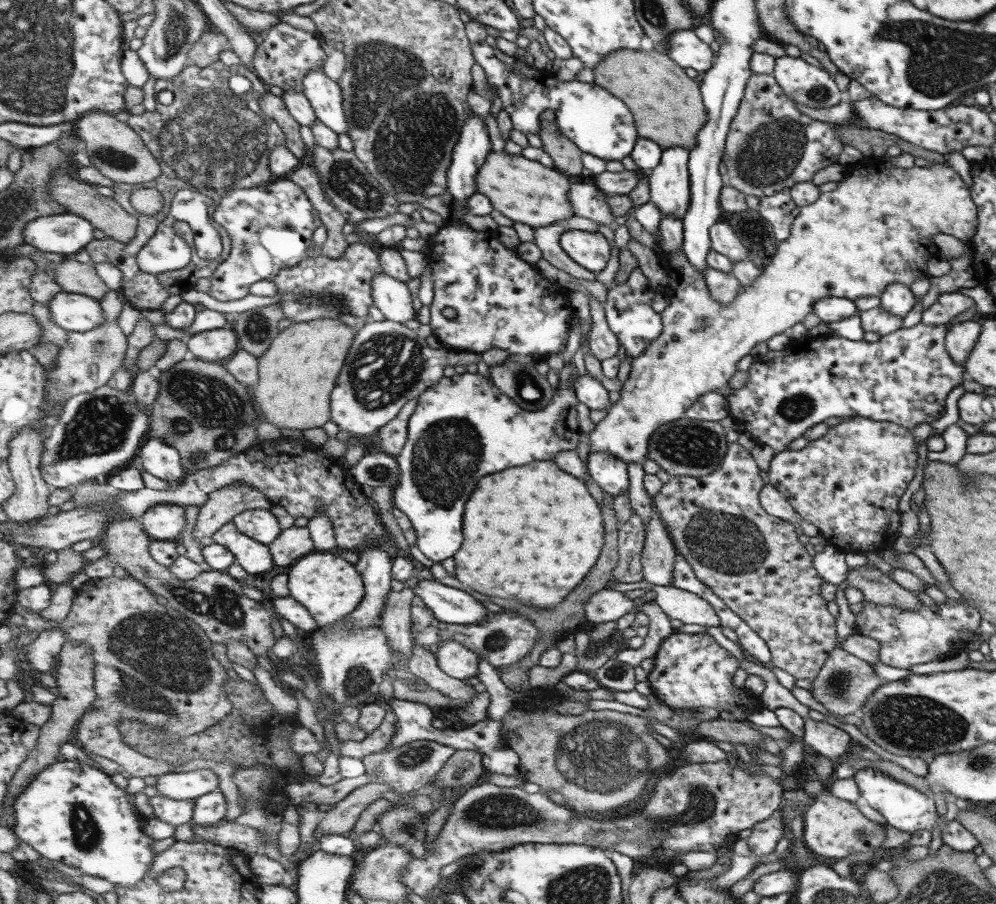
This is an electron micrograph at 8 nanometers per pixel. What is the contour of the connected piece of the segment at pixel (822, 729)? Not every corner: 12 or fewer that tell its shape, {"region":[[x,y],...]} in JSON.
{"region":[[804,720],[804,744],[833,763],[847,752],[847,732]]}

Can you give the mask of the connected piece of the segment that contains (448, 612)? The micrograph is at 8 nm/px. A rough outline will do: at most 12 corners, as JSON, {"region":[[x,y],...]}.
{"region":[[435,579],[413,582],[441,622],[483,622],[489,606]]}

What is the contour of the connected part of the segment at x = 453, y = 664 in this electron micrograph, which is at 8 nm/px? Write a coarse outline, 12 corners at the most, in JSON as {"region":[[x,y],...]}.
{"region":[[449,639],[436,652],[449,676],[467,680],[480,673],[483,659]]}

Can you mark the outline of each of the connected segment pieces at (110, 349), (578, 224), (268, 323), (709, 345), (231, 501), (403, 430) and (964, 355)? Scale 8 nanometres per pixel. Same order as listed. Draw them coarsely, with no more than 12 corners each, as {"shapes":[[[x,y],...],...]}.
{"shapes":[[[120,290],[100,305],[106,321],[67,332],[48,372],[56,406],[107,385],[128,357]],[[573,216],[541,226],[535,242],[543,258],[569,276],[596,280],[597,274],[577,265],[561,250],[567,230],[597,232],[589,219]],[[279,303],[239,314],[239,349],[263,357],[286,318]],[[863,155],[733,301],[682,249],[660,336],[588,454],[648,439],[829,296],[909,288],[973,237],[949,165]],[[227,485],[200,507],[203,547],[246,510],[274,507],[251,485]],[[419,397],[379,430],[382,452],[398,456]],[[973,320],[955,322],[944,336],[949,360],[965,368],[980,331]]]}

